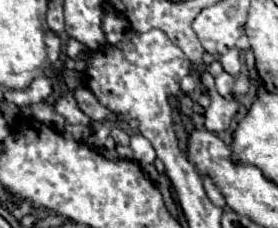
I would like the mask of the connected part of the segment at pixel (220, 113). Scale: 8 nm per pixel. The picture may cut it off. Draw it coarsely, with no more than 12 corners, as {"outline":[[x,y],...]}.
{"outline":[[208,72],[200,78],[212,98],[206,110],[206,130],[224,132],[238,114],[234,96],[220,96]]}

